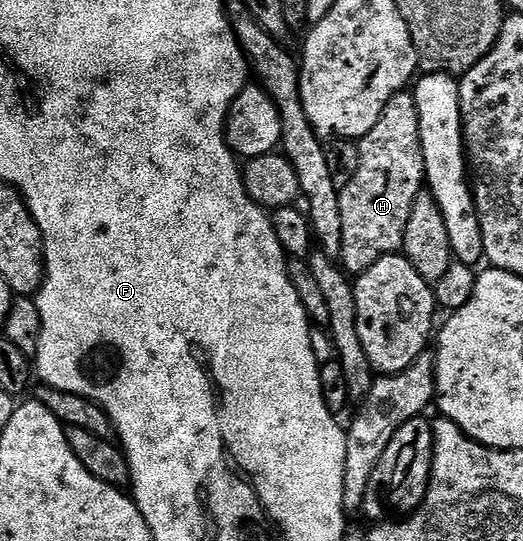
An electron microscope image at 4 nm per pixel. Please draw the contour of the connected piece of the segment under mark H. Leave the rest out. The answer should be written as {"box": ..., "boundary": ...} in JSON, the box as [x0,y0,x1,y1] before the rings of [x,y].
{"box":[338,90,425,276],"boundary":[[[411,90],[399,91],[382,109],[378,125],[359,140],[358,173],[340,188],[342,249],[338,259],[349,276],[360,275],[383,255],[395,255],[403,248],[410,209],[425,186],[424,154],[418,129],[418,105]]]}

